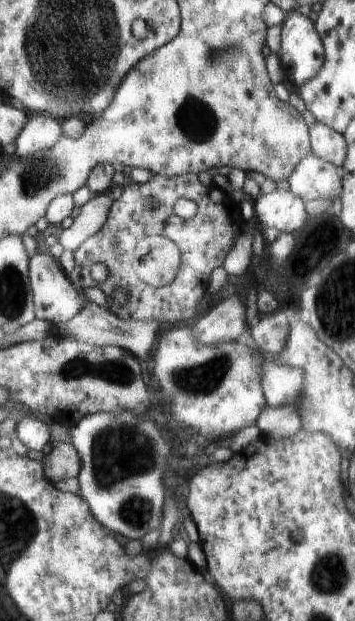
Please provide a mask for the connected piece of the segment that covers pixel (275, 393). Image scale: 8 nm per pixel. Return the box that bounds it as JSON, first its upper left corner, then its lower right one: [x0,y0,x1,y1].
[263,356,303,408]

